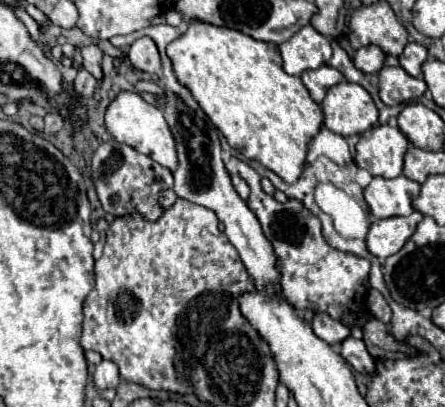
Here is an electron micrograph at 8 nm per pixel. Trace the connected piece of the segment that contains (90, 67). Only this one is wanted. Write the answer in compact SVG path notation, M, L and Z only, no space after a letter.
M90 44L90 46L82 46L82 56L84 56L84 62L82 66L96 78L96 80L102 80L104 74L102 74L102 50L96 46L96 44Z

